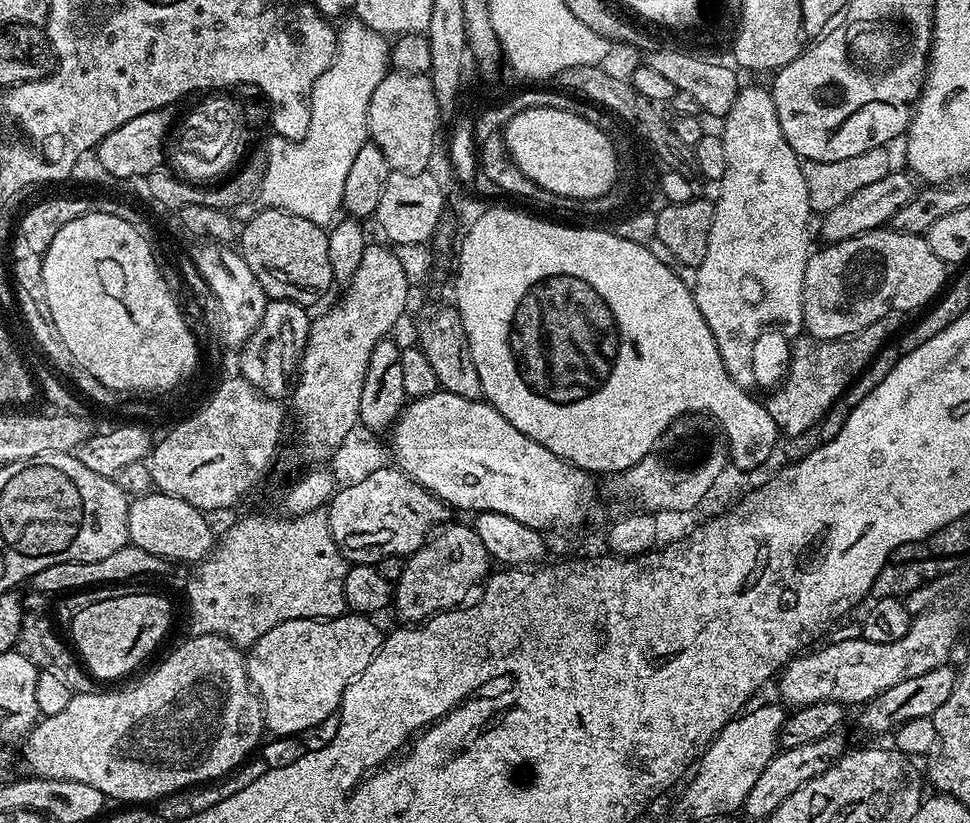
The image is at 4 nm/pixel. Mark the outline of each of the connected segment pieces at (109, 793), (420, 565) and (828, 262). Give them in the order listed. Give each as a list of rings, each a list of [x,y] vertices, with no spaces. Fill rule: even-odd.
[[[192,634],[189,640],[182,641],[165,660],[161,659],[155,666],[160,669],[160,672],[157,672],[155,668],[152,668],[156,676],[145,671],[139,677],[144,684],[136,680],[140,688],[137,688],[134,682],[128,684],[132,692],[129,692],[126,686],[120,686],[116,688],[120,696],[111,696],[108,690],[97,690],[94,693],[75,693],[70,698],[70,703],[59,714],[43,717],[23,741],[23,744],[25,743],[24,760],[28,763],[27,775],[42,779],[68,779],[74,782],[84,782],[100,790],[109,801],[124,800],[120,802],[140,806],[145,802],[158,802],[163,796],[169,796],[183,788],[191,788],[198,784],[207,784],[213,780],[221,779],[245,763],[255,753],[252,751],[256,747],[256,751],[261,747],[266,736],[264,707],[260,705],[260,697],[257,696],[256,689],[253,688],[252,682],[248,678],[248,662],[245,653],[232,641],[227,640],[225,636],[215,636],[214,634]]]
[[[449,522],[418,551],[404,561],[400,580],[394,584],[394,609],[401,621],[416,626],[440,612],[459,608],[469,599],[472,587],[483,585],[489,575],[490,557],[478,534],[467,523]]]
[[[891,226],[875,228],[861,236],[846,238],[837,244],[825,243],[820,247],[824,248],[817,252],[815,249],[809,255],[804,275],[804,326],[807,335],[818,340],[843,340],[891,312],[907,314],[915,308],[931,305],[931,300],[943,290],[949,272],[942,258],[930,250],[923,235],[898,232]]]

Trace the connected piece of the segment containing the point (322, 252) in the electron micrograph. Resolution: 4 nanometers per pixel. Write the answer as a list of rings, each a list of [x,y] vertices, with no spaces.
[[[261,207],[256,215],[251,216],[241,228],[244,229],[241,232],[239,229],[238,232],[238,240],[240,236],[238,251],[242,254],[246,266],[250,266],[250,270],[254,270],[254,278],[258,278],[262,290],[269,298],[313,306],[312,304],[318,303],[331,288],[334,288],[330,270],[328,232],[321,225],[310,222],[298,214],[290,214],[283,208]]]

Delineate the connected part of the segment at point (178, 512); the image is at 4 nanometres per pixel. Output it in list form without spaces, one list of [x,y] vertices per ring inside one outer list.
[[[149,490],[143,496],[137,496],[128,506],[128,539],[131,544],[146,550],[155,556],[161,556],[165,562],[172,560],[200,560],[212,548],[212,528],[208,525],[209,517],[200,509],[182,502],[159,490]]]

